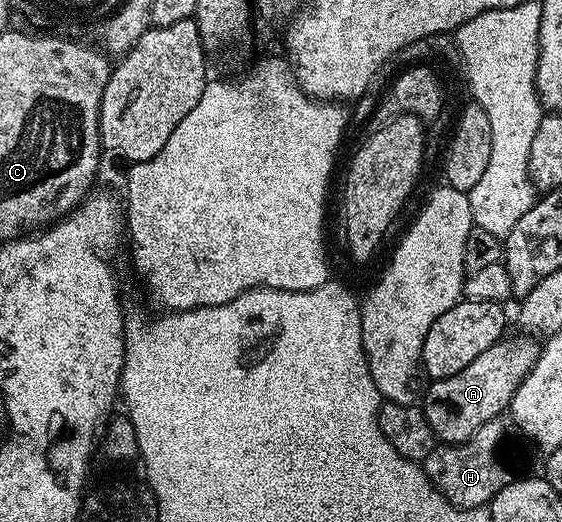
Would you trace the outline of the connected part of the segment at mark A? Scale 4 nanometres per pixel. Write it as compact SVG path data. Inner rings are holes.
M518 334L518 339L503 337L487 353L479 353L467 369L459 369L455 377L432 380L423 391L423 410L427 425L431 425L433 436L442 444L466 443L483 425L494 422L500 411L504 412L515 397L515 389L531 373L539 357L542 344L528 334Z

